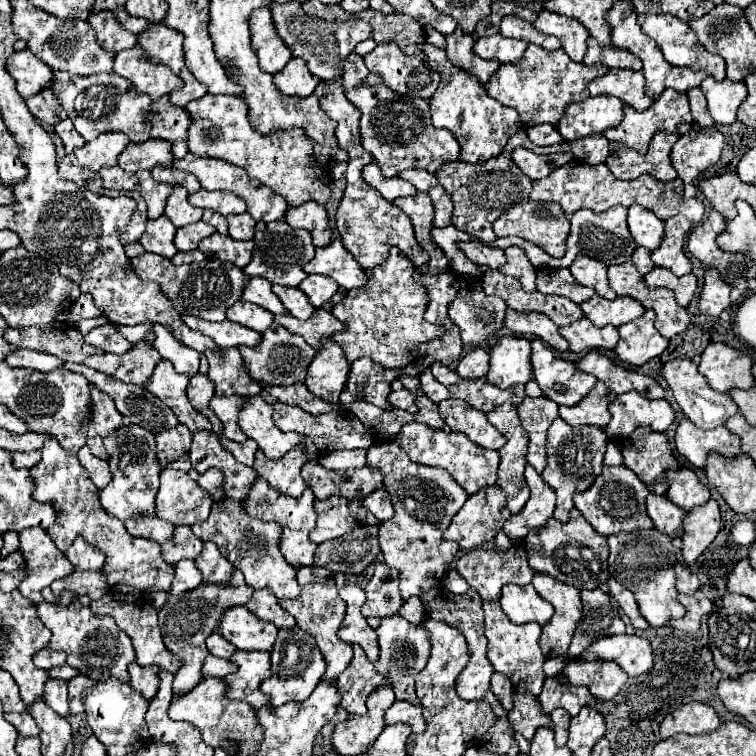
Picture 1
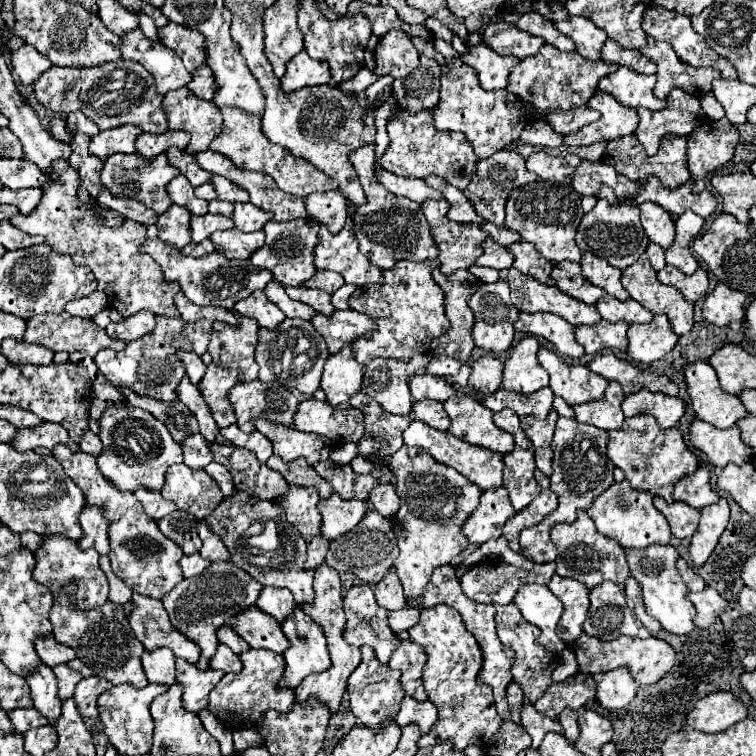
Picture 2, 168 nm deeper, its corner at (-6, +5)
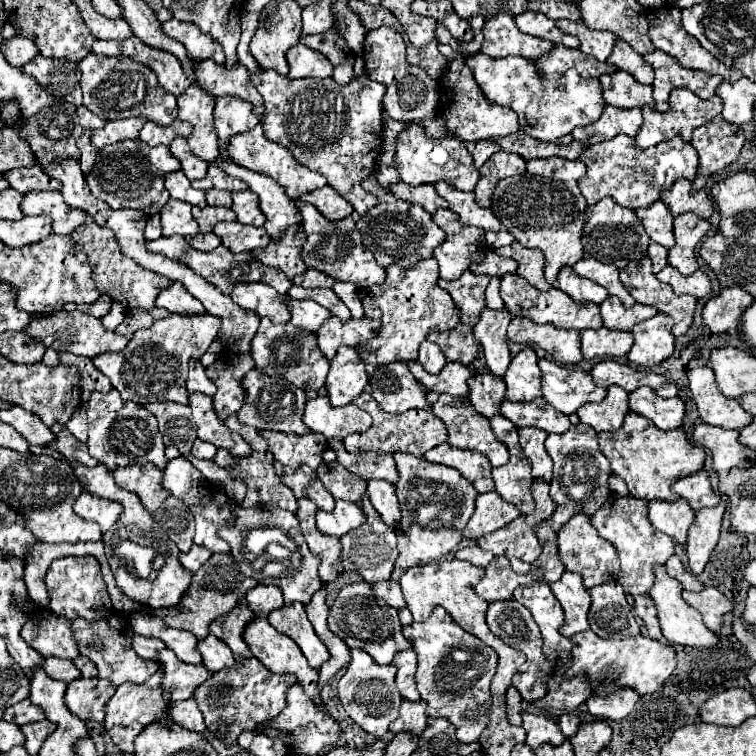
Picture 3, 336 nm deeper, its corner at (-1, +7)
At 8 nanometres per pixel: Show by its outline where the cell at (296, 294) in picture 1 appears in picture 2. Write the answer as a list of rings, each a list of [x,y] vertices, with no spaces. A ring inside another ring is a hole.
[[[305,285],[301,287],[287,287],[285,289],[287,295],[295,301],[301,301],[301,303],[307,303],[311,305],[313,309],[317,309],[317,313],[323,313],[323,315],[331,315],[335,311],[335,307],[331,305],[331,295],[327,291],[319,291],[319,289],[309,289]]]

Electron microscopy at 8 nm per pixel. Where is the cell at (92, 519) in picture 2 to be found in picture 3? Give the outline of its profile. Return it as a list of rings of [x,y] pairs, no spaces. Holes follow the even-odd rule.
[[[82,491],[80,499],[74,503],[74,513],[78,513],[86,521],[96,521],[100,525],[102,533],[106,533],[120,517],[122,505],[116,501],[106,501],[106,499],[94,497],[88,491]]]

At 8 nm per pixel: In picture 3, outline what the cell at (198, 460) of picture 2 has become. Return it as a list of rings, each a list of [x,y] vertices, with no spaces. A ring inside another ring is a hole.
[[[196,439],[194,445],[192,445],[192,455],[196,459],[212,459],[214,453],[216,453],[216,447],[212,443],[206,443],[206,441]]]

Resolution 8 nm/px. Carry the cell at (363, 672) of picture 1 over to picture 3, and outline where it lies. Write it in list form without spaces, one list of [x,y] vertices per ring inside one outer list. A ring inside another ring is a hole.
[[[352,649],[352,661],[344,677],[338,681],[338,699],[348,717],[366,733],[378,739],[388,733],[388,725],[394,721],[394,715],[398,715],[398,707],[402,703],[402,697],[394,683],[394,675],[394,665],[378,665],[366,651]]]

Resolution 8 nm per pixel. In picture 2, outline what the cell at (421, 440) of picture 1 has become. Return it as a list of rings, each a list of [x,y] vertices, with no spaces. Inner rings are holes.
[[[413,421],[405,433],[403,439],[407,445],[415,445],[415,447],[423,447],[435,461],[449,465],[453,469],[457,469],[461,475],[465,475],[467,479],[471,479],[475,485],[479,485],[483,491],[485,489],[495,489],[503,485],[503,457],[491,449],[483,449],[483,447],[475,447],[469,445],[461,439],[457,439],[455,435],[451,435],[449,431],[435,431],[425,423]]]

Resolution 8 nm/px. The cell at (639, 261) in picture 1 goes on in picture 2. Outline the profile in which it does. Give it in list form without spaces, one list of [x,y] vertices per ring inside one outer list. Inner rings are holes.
[[[649,245],[647,247],[647,259],[649,259],[649,263],[651,263],[651,267],[655,269],[655,271],[661,271],[663,267],[665,267],[665,251],[663,251],[663,247],[659,247],[659,245]]]

